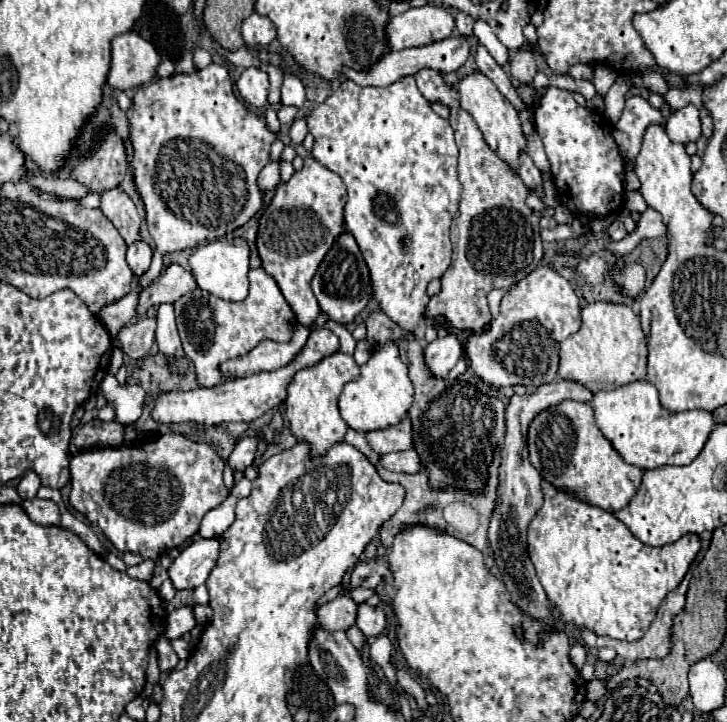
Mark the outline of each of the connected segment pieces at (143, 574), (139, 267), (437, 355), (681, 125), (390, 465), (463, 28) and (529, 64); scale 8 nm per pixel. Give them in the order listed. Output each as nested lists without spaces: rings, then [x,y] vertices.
[[[146,559],[146,561],[142,561],[142,563],[136,565],[136,567],[128,567],[126,573],[128,573],[132,579],[150,581],[150,577],[152,577],[152,569],[154,569],[154,561],[152,561],[152,559]]]
[[[136,241],[128,247],[128,267],[136,277],[144,275],[152,261],[152,247],[146,241]]]
[[[444,335],[436,341],[432,341],[424,349],[424,361],[430,373],[434,373],[436,379],[444,379],[448,371],[458,363],[462,355],[462,345],[456,339],[456,335]]]
[[[686,105],[674,111],[668,119],[666,133],[674,143],[686,145],[690,141],[696,141],[700,137],[700,119],[698,119],[696,105]]]
[[[414,449],[382,455],[382,465],[390,471],[402,471],[402,473],[420,473],[422,471],[420,457],[418,457],[418,453],[414,453]]]
[[[462,11],[456,13],[456,31],[458,33],[472,35],[472,25],[474,25],[474,19],[468,13],[462,13]]]
[[[520,49],[516,53],[516,57],[510,61],[510,65],[512,65],[512,77],[514,79],[518,79],[520,83],[526,83],[526,85],[532,83],[534,75],[536,75],[536,63],[534,63],[530,51]]]

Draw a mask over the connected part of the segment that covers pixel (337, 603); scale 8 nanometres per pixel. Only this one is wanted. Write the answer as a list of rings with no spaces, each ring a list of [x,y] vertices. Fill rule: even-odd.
[[[338,595],[336,599],[324,603],[318,609],[318,623],[328,631],[336,631],[336,629],[346,631],[356,621],[356,609],[358,605],[352,601],[352,597]]]

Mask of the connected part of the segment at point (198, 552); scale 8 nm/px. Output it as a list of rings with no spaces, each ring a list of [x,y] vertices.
[[[200,539],[182,549],[182,553],[168,567],[174,589],[182,591],[202,585],[216,565],[218,549],[218,539]]]

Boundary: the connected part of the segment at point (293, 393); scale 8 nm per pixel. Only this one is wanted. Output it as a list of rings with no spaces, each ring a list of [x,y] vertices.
[[[338,351],[322,359],[318,365],[298,371],[294,375],[294,381],[288,385],[288,397],[284,403],[286,403],[286,417],[290,421],[290,433],[298,441],[310,445],[310,457],[326,455],[332,445],[344,441],[348,425],[338,413],[338,399],[344,385],[354,381],[354,377],[358,377],[358,369],[360,365],[354,361],[352,355],[344,355]]]

